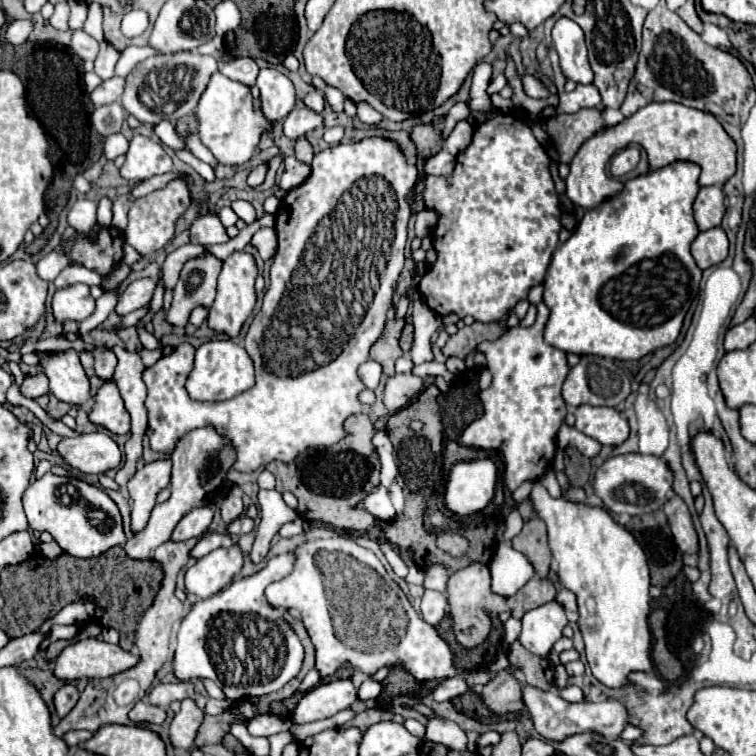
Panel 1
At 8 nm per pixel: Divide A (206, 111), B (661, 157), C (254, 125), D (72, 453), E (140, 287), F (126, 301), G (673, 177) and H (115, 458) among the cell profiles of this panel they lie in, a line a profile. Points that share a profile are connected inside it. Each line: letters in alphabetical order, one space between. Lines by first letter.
A C
B
D H
E F
G

